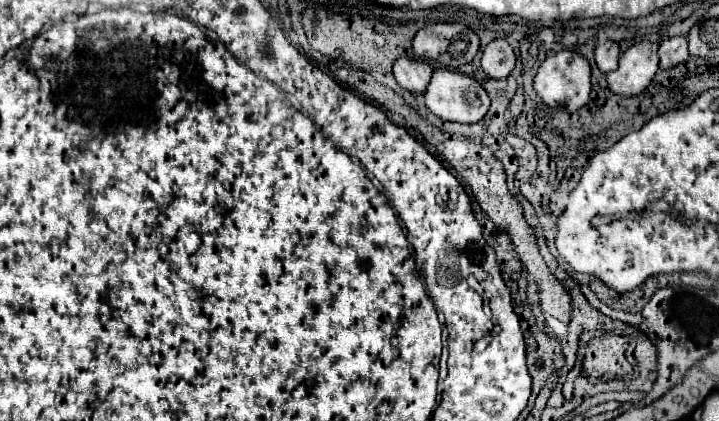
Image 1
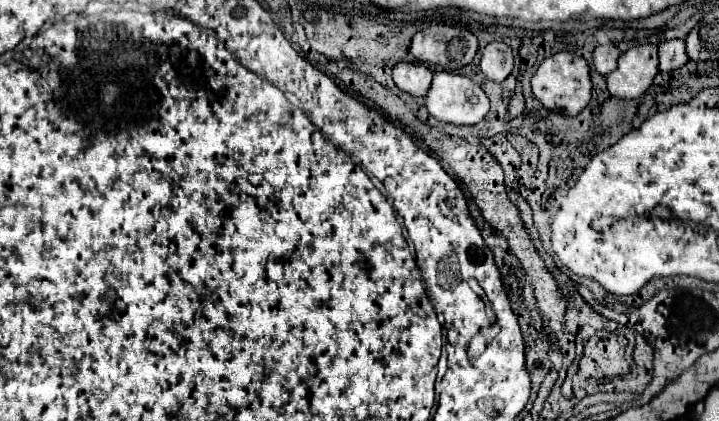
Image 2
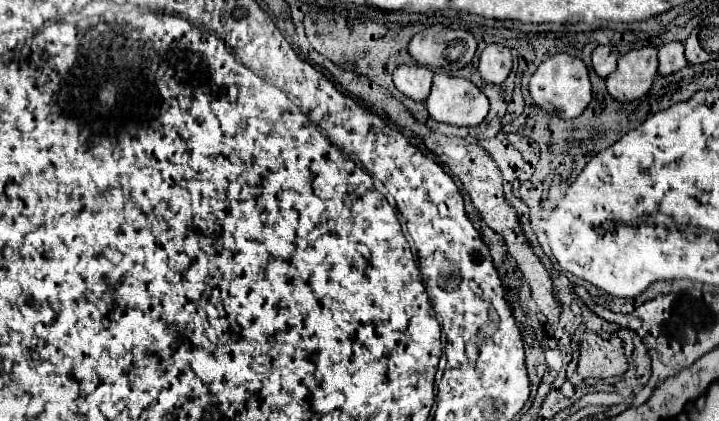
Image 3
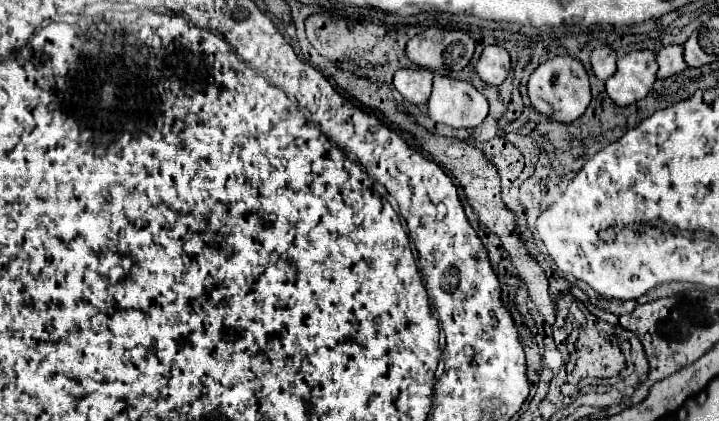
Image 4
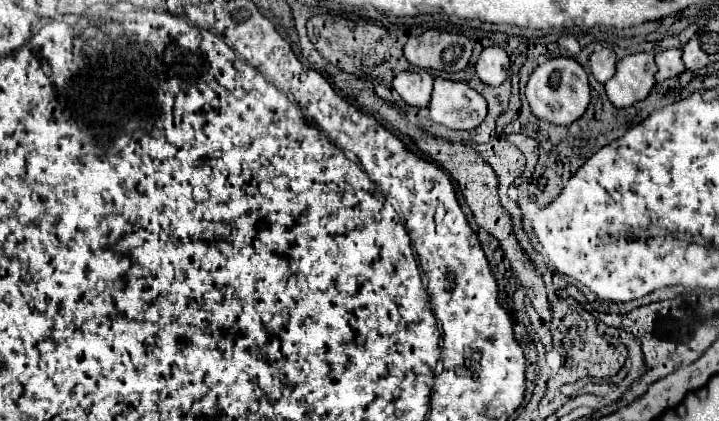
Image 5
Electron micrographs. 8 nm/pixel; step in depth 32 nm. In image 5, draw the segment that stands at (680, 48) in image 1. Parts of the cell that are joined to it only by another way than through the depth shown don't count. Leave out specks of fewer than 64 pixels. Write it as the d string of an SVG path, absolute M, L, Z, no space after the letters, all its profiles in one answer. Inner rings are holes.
M668 48L662 54L656 56L656 64L658 64L658 72L656 72L656 80L666 80L670 76L676 76L680 72L684 72L684 64L682 64L682 50L680 48Z

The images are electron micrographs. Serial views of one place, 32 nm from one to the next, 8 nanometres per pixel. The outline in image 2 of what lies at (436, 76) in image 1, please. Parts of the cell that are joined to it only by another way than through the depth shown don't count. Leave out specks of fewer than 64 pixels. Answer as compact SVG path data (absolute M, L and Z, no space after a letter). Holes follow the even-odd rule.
M434 72L426 94L428 112L450 124L478 124L490 108L486 92L466 76Z

